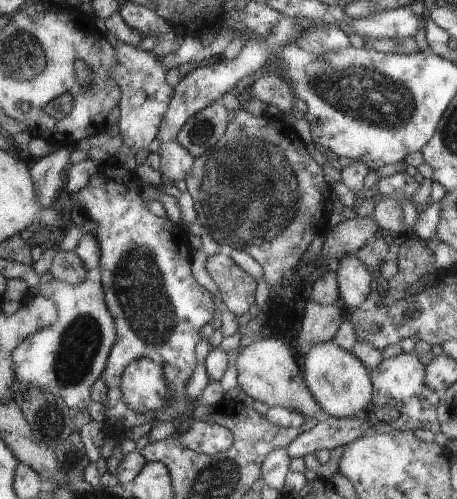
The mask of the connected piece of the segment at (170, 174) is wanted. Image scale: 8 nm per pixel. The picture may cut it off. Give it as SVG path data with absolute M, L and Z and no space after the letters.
M177 140L161 143L158 154L160 156L160 171L168 183L186 180L197 159Z

